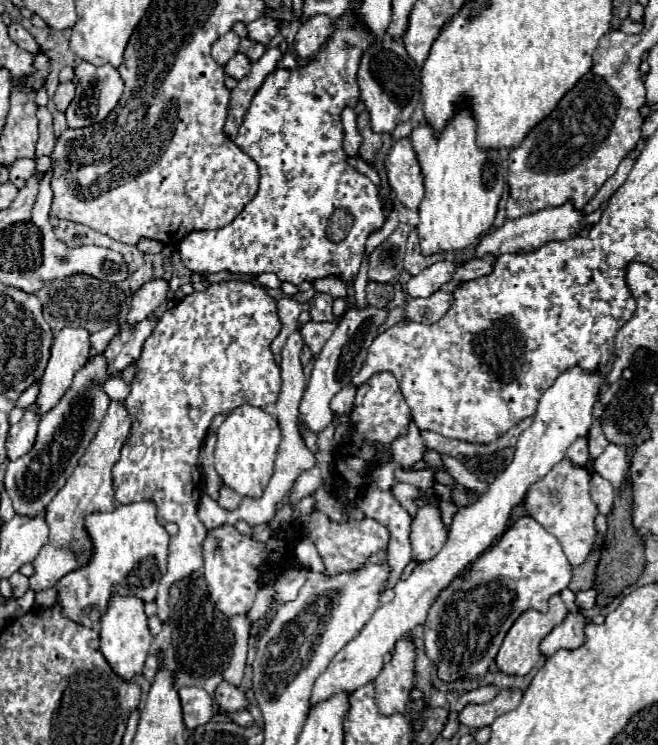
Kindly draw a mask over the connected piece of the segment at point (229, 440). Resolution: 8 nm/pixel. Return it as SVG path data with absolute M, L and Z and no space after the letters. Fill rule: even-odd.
M243 404L237 410L233 410L217 430L215 470L219 472L223 484L245 498L263 496L263 488L271 480L279 442L281 442L281 432L273 416L249 404Z

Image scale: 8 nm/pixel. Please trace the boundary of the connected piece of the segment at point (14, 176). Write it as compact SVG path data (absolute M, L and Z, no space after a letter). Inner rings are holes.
M17 160L11 170L9 170L9 180L17 186L23 188L23 184L29 180L29 176L33 174L35 168L35 160Z

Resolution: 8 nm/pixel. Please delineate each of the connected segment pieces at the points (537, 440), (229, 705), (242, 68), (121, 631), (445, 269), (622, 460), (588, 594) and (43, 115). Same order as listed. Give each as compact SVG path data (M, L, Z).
M571 368L563 372L551 388L547 388L539 400L537 412L533 416L533 424L521 434L515 446L515 458L505 468L503 474L489 486L489 490L477 498L475 504L463 506L449 528L447 544L441 552L423 564L417 564L413 574L407 580L399 580L395 584L395 598L389 604L383 604L375 610L371 620L363 626L363 630L353 638L329 664L329 668L317 678L311 696L311 708L329 700L333 694L351 694L359 686L375 680L375 676L383 668L383 656L395 648L395 642L409 634L415 626L425 624L427 612L431 604L439 598L439 592L451 584L469 564L473 564L491 544L509 528L511 512L523 504L525 494L531 484L539 482L557 462L565 458L567 448L579 438L587 436L591 426L591 412L595 404L595 396L601 386L601 376L597 372L589 374L581 368Z
M225 680L217 686L215 700L219 702L219 706L225 712L239 712L239 710L247 710L249 708L247 694L241 688L237 688L237 686L233 686L233 684L225 682Z
M239 52L225 64L225 74L235 80L241 80L249 72L249 68L251 68L251 62Z
M113 596L107 612L101 618L101 652L111 664L113 672L127 682L133 682L145 666L145 658L151 648L151 632L147 628L147 616L143 612L143 602L133 596Z
M439 262L439 264L425 268L421 274L413 276L407 282L407 294L411 298L429 298L445 282L451 280L453 270L455 270L455 264L449 264L449 262Z
M609 444L603 450L603 454L593 462L593 470L603 478L607 478L613 484L613 488L621 486L627 468L629 468L627 454L621 446L615 446L615 444Z
M591 588L591 590L585 590L585 592L579 592L577 598L575 598L575 604L581 608L581 610L587 610L587 608L593 608L597 604L597 590Z
M41 106L37 110L37 118L39 118L39 142L37 142L37 156L49 156L55 148L55 134L53 134L53 116L51 112Z

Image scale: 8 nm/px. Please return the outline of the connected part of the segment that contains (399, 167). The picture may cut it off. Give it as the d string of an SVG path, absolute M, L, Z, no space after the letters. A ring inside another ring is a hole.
M401 138L391 146L385 160L385 168L395 198L407 208L417 210L425 188L423 188L421 168L409 138Z

